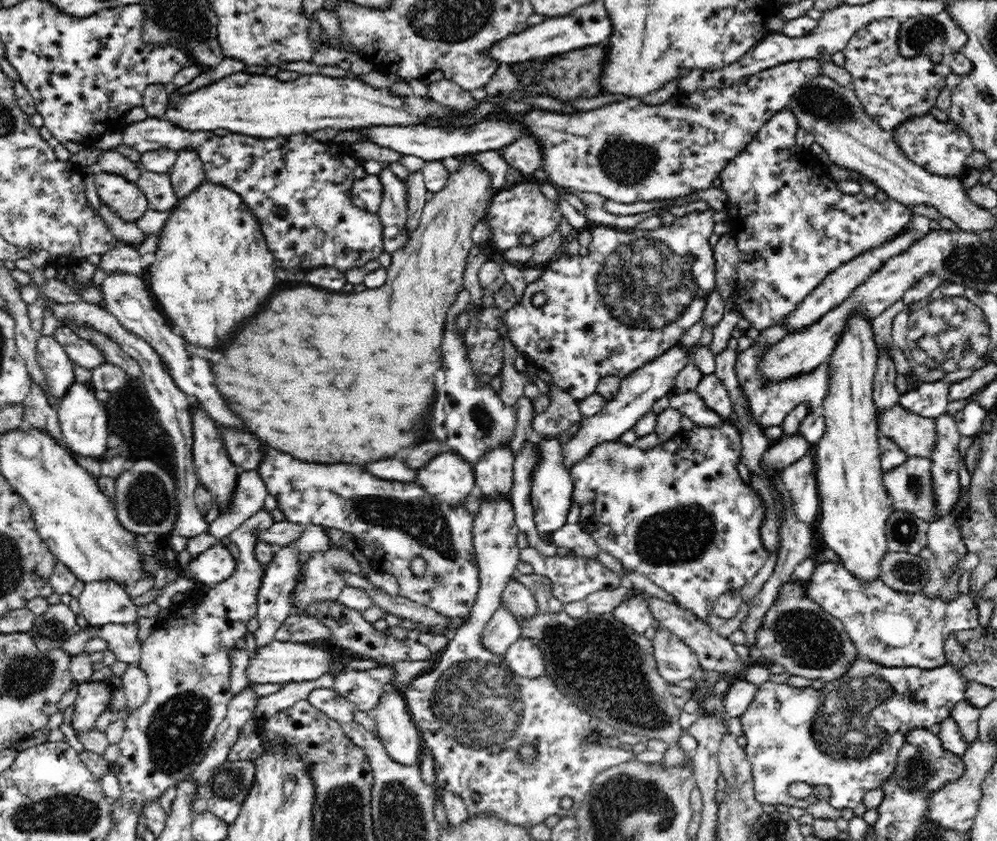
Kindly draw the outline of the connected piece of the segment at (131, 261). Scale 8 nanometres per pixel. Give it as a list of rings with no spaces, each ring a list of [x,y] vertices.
[[[124,241],[116,242],[112,250],[101,255],[100,262],[96,265],[107,275],[112,274],[113,271],[123,271],[124,274],[141,274],[146,271],[143,266],[142,256],[138,253],[136,246]]]

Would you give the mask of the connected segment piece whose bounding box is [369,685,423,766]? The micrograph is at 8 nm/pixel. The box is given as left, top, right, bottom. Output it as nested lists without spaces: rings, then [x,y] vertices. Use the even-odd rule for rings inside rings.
[[[386,686],[386,688],[380,694],[380,700],[374,710],[369,712],[369,715],[375,720],[378,737],[381,743],[386,749],[387,755],[404,766],[410,766],[410,764],[419,764],[420,754],[423,748],[423,742],[419,727],[415,725],[412,720],[411,714],[407,709],[407,702],[405,697],[396,688]]]

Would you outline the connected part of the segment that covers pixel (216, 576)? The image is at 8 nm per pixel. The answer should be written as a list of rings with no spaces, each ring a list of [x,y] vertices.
[[[217,543],[206,552],[198,554],[188,562],[188,569],[198,579],[199,586],[209,587],[228,580],[236,574],[238,560],[235,560],[228,548],[222,543]]]

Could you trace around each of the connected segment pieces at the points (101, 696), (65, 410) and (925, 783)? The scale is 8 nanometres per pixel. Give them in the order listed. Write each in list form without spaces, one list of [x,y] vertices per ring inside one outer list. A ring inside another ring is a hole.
[[[104,681],[78,685],[77,699],[71,710],[71,727],[75,733],[95,728],[98,716],[108,709],[112,689],[111,684]]]
[[[78,383],[71,384],[71,389],[64,393],[64,398],[57,408],[59,427],[62,441],[71,453],[80,457],[92,457],[100,461],[104,453],[107,453],[107,441],[110,430],[107,428],[108,415],[101,401],[96,399],[96,390]]]
[[[912,729],[906,736],[906,744],[899,750],[899,758],[894,775],[900,787],[913,791],[914,787],[924,789],[928,797],[935,793],[944,783],[956,781],[966,773],[963,759],[958,754],[943,748],[943,742],[928,729]]]

